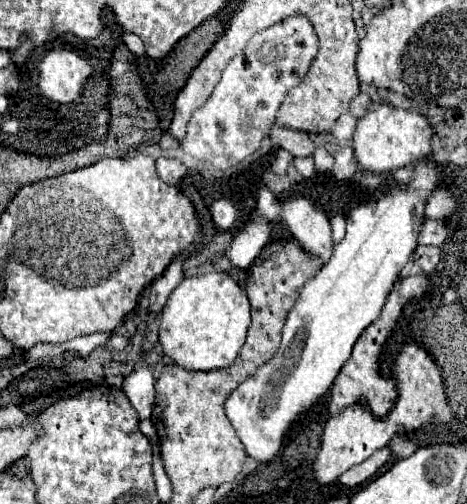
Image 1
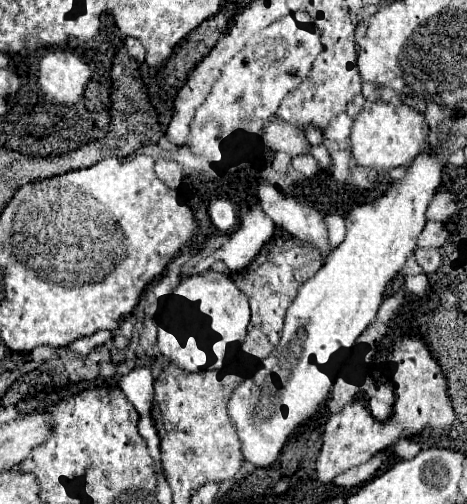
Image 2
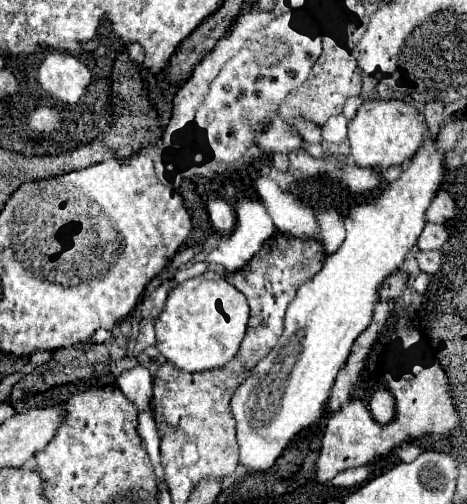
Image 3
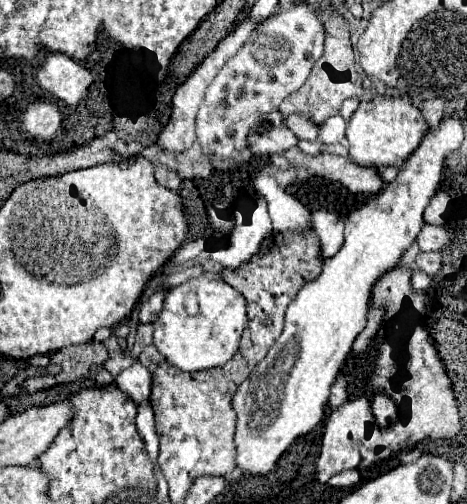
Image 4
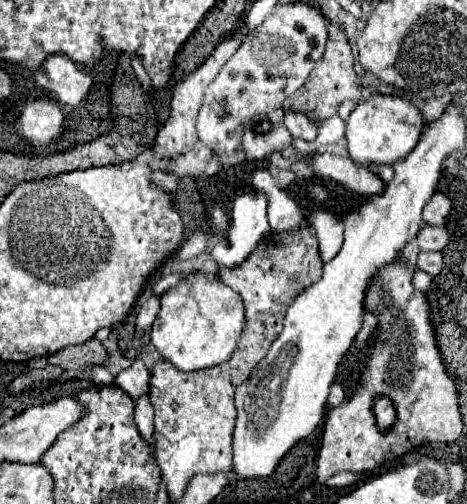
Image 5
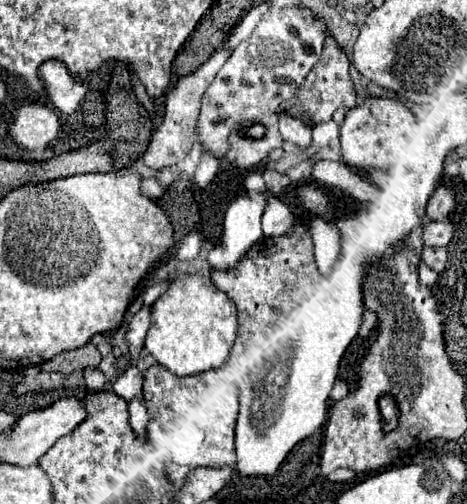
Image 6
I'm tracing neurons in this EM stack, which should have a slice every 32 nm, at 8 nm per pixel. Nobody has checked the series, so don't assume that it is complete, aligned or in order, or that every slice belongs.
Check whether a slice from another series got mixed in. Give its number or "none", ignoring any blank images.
none

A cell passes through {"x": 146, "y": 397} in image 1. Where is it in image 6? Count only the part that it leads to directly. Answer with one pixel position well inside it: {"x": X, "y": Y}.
{"x": 131, "y": 384}

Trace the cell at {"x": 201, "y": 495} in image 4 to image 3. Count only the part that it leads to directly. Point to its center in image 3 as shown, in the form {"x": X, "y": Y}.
{"x": 204, "y": 495}

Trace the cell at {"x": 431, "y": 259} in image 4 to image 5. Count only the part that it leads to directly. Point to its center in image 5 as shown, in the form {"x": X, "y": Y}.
{"x": 432, "y": 263}

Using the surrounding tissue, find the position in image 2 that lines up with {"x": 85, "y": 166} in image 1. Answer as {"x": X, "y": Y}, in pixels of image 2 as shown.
{"x": 85, "y": 166}

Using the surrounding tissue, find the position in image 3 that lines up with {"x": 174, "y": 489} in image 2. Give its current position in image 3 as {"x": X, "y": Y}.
{"x": 174, "y": 489}

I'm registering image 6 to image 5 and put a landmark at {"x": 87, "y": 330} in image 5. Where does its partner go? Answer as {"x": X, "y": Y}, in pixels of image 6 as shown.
{"x": 82, "y": 335}

